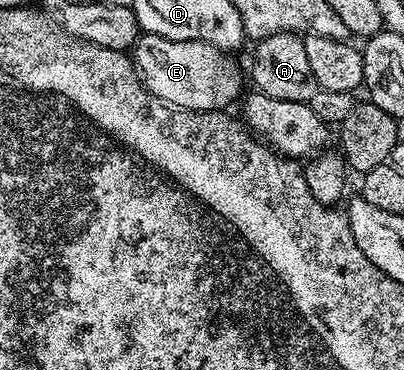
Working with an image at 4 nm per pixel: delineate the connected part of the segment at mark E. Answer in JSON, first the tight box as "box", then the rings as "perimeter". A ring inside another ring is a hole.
{"box":[133,34,245,112],"perimeter":[[[150,34],[140,35],[133,49],[133,63],[143,87],[156,100],[173,108],[184,108],[186,112],[227,110],[235,99],[235,103],[240,99],[245,72],[231,59],[220,48],[200,40],[166,40]]]}

